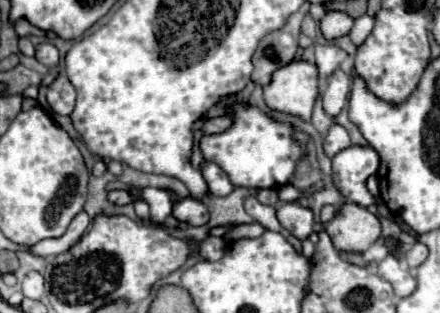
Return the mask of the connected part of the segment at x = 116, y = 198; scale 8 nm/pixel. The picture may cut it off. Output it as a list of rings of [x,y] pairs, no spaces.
[[[113,190],[113,192],[107,194],[107,200],[111,204],[115,204],[115,206],[125,206],[125,204],[133,202],[133,198],[131,198],[131,194],[127,190]]]

